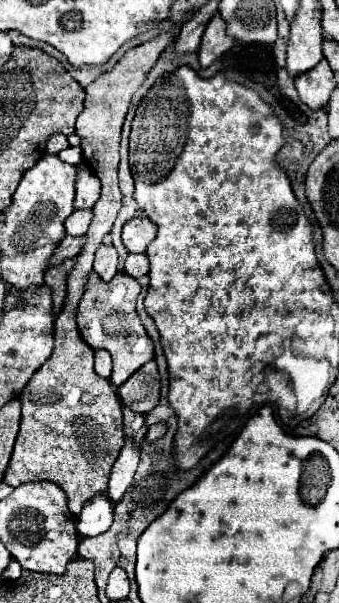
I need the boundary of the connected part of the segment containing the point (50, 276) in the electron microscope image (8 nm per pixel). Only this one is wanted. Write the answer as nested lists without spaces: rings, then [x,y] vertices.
[[[67,259],[65,263],[61,263],[57,267],[49,267],[45,271],[45,285],[49,285],[53,289],[53,315],[57,315],[61,311],[61,305],[65,299],[65,279],[67,279],[73,263],[75,263],[75,259]]]

